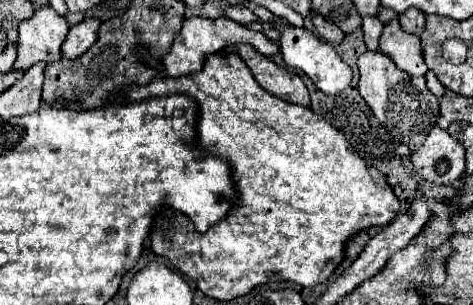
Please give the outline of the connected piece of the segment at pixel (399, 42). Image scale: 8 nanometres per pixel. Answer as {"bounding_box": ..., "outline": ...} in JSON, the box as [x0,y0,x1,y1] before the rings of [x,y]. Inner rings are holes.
{"bounding_box":[380,20,428,76],"outline":[[[392,20],[380,38],[380,50],[382,54],[386,54],[388,58],[392,58],[392,62],[412,74],[412,76],[424,76],[428,72],[428,66],[424,62],[424,54],[422,54],[422,46],[420,46],[420,38],[414,34],[406,34],[398,20]]]}

